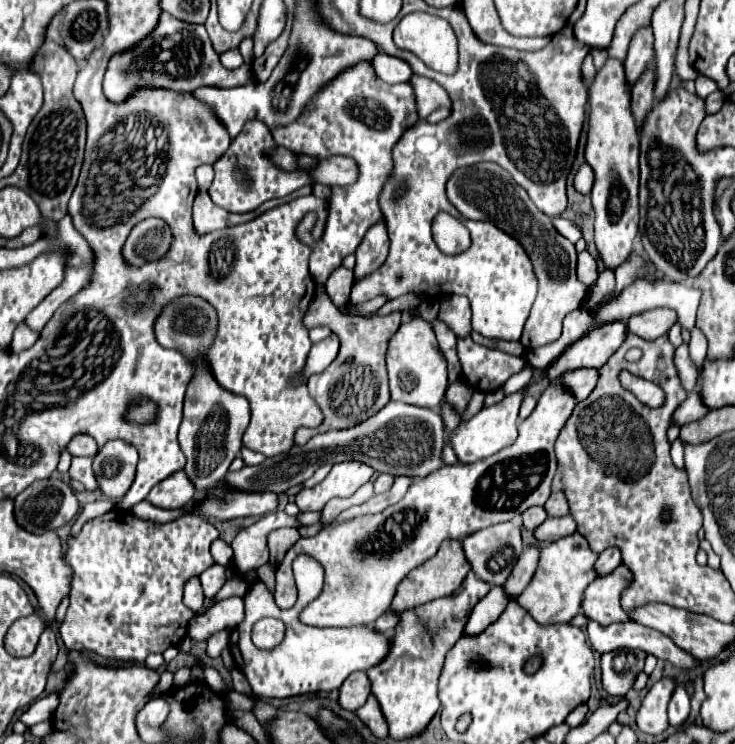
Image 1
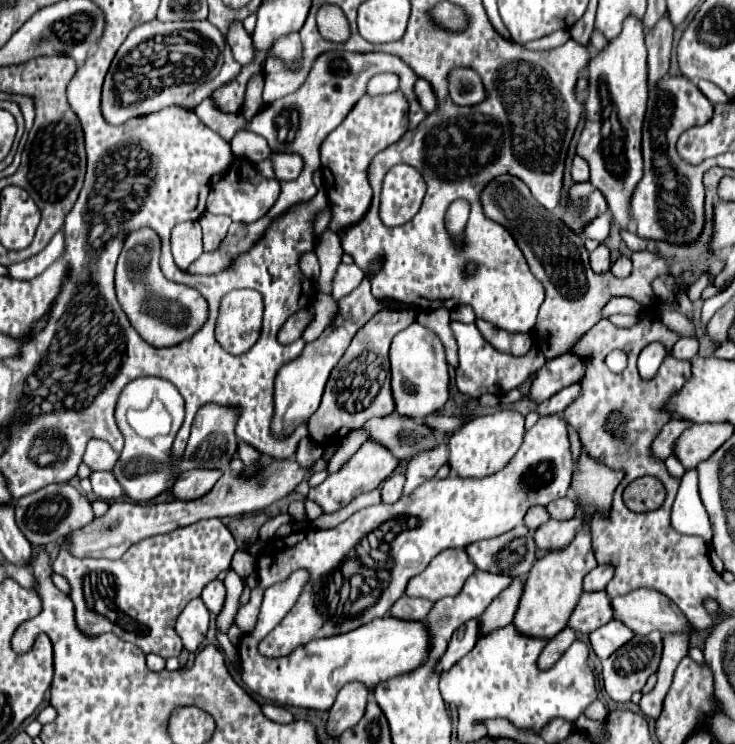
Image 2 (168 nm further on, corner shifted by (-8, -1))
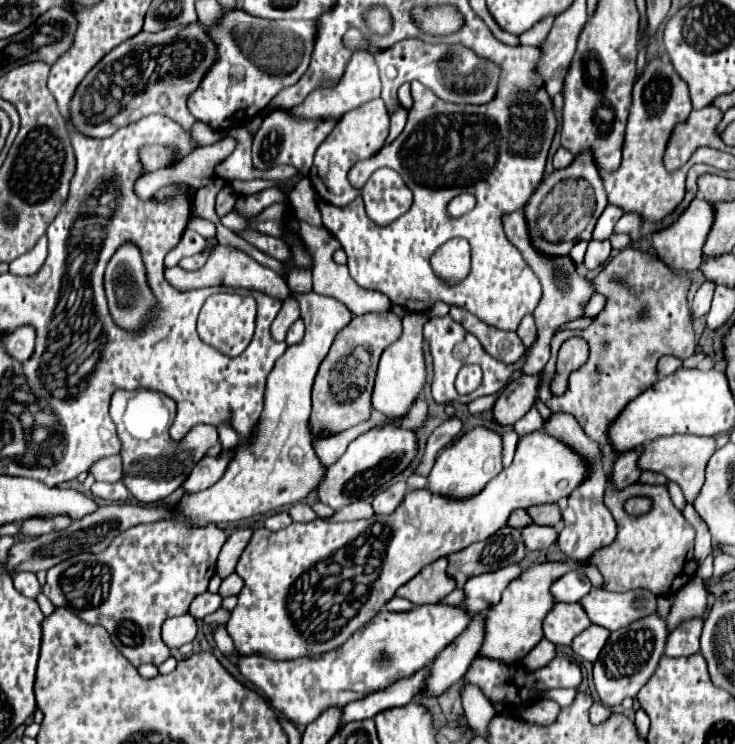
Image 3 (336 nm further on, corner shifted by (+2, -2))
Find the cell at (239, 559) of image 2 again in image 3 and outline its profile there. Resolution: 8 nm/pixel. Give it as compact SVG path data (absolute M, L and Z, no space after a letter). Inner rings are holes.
M232 573L232 575L228 575L228 577L222 581L218 593L220 593L222 597L228 597L228 595L234 595L234 593L240 593L240 589L242 589L242 577L240 577L238 573Z

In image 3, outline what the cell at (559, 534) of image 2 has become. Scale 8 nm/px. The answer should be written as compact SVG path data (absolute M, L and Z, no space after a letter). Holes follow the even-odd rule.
M528 525L522 529L522 537L524 537L524 545L528 551L536 551L536 549L546 549L550 547L556 537L558 537L558 529L556 527L548 527L548 525Z

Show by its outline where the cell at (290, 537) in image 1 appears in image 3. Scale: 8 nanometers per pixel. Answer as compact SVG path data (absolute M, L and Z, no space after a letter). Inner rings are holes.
M276 513L276 515L272 515L272 517L268 517L268 519L264 521L264 527L270 529L270 531L280 531L280 529L288 527L290 523L292 523L292 521L290 521L288 513Z

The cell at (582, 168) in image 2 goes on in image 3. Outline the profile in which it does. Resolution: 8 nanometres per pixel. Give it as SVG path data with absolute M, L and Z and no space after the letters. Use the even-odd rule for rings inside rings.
M560 147L560 149L556 151L556 155L554 155L554 169L562 169L562 167L568 167L572 161L574 161L572 153L570 153L570 151L566 151L564 147Z

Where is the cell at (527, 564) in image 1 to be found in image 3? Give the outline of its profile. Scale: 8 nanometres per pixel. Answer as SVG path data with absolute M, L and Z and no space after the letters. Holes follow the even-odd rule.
M484 613L472 615L470 627L466 627L466 631L458 639L454 639L454 643L450 643L450 647L446 647L442 655L438 655L438 659L432 663L432 675L428 677L424 697L438 697L444 689L456 685L458 679L466 673L474 657L480 653L486 629L484 619Z

